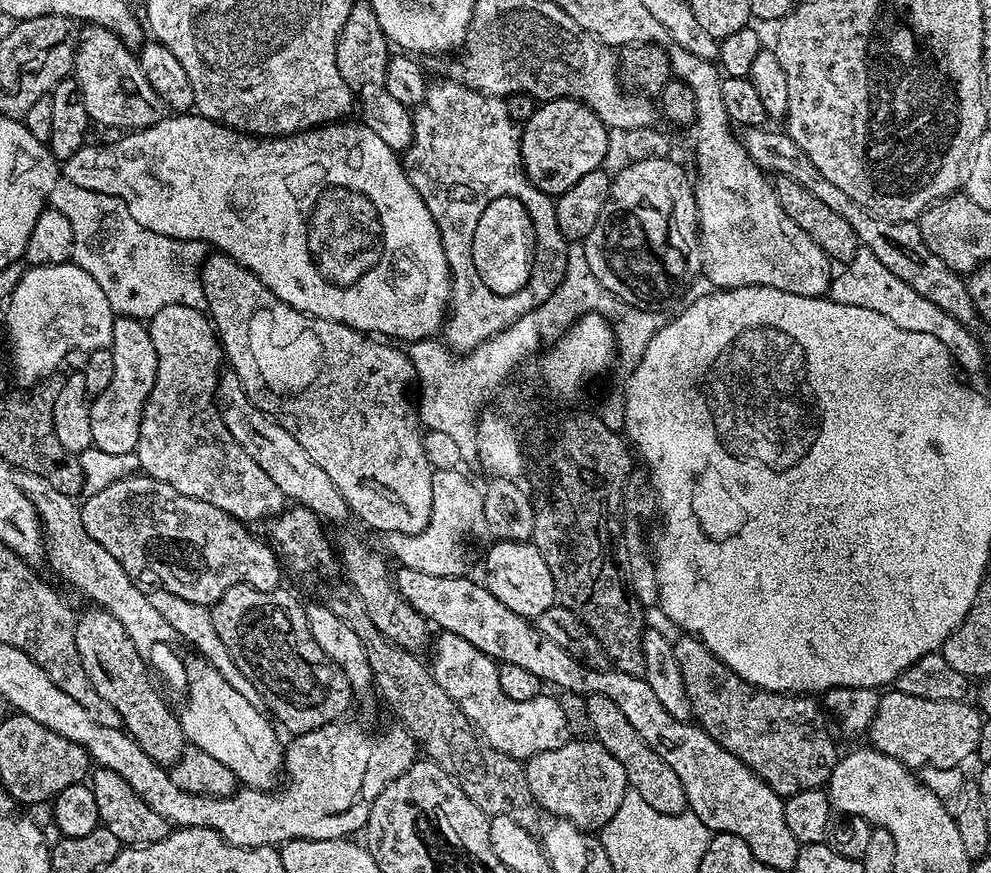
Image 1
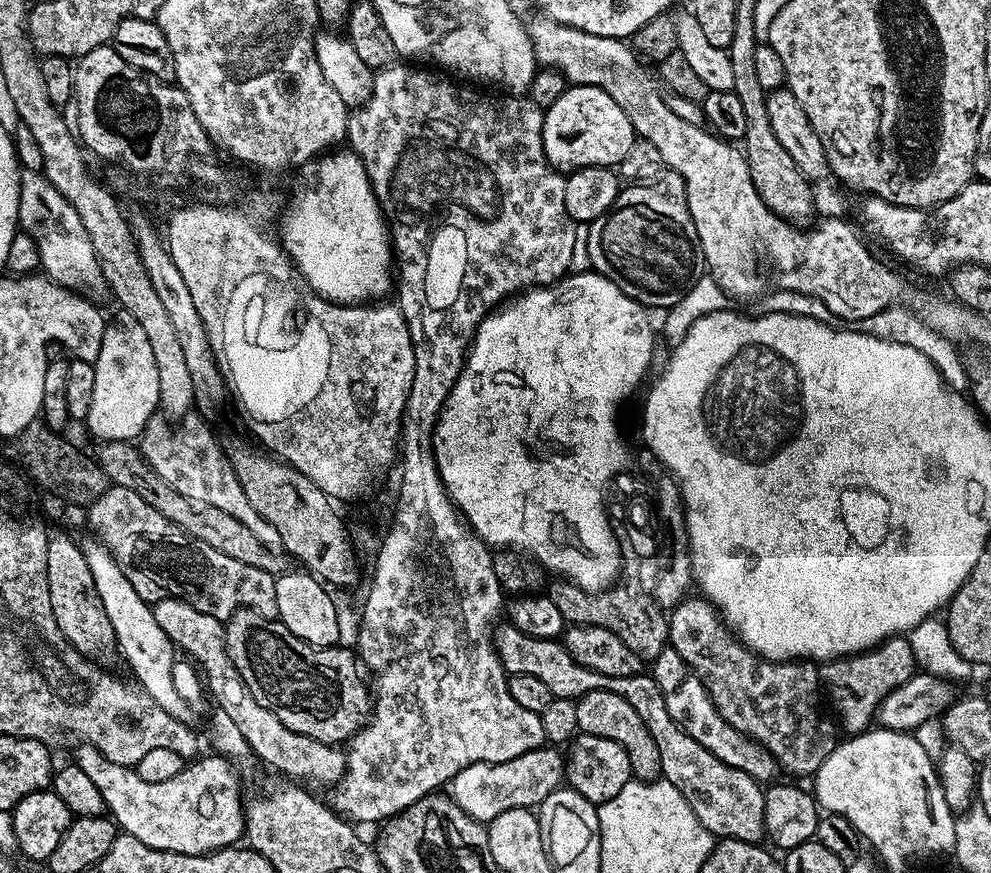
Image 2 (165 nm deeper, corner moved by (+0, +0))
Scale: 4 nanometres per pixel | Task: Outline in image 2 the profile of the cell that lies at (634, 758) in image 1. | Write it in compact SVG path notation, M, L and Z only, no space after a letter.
M594 690L579 697L576 703L580 732L592 737L608 738L618 742L630 758L632 775L637 780L655 780L661 777L661 759L658 746L650 735L645 722L639 717L634 706L613 691Z

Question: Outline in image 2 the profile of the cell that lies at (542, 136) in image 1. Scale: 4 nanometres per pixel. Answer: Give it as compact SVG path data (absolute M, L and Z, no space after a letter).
M593 84L568 86L544 113L542 146L548 161L561 174L590 166L618 166L637 139L630 118L626 118L626 110L622 110L622 106L618 106L618 102L614 102L606 90Z

